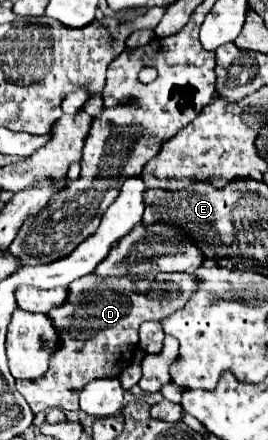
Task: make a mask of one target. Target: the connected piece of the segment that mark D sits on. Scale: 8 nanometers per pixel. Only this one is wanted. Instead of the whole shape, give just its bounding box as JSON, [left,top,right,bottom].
[17,277,189,415]

